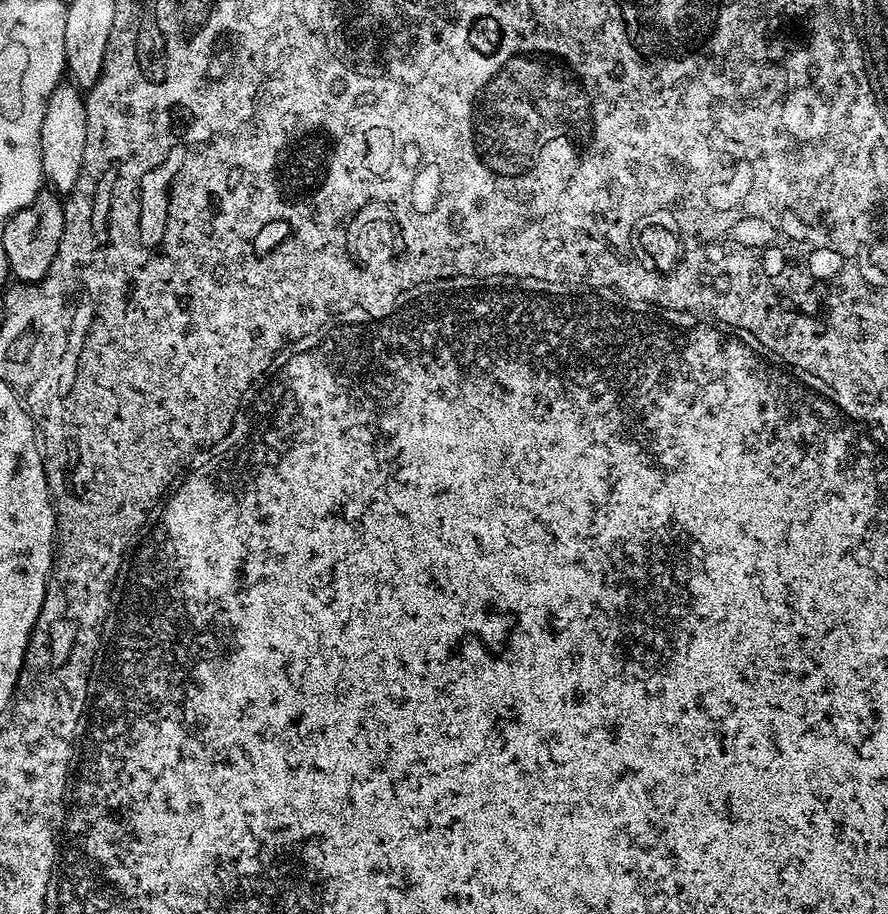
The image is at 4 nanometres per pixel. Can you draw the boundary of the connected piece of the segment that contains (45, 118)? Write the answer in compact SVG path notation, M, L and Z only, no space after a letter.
M61 82L46 102L46 114L42 116L42 170L45 181L57 193L74 190L82 174L86 158L86 106L81 89L71 82Z

